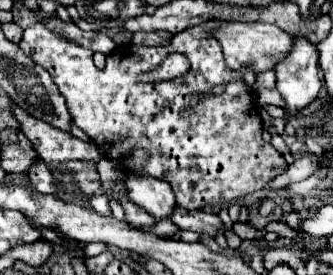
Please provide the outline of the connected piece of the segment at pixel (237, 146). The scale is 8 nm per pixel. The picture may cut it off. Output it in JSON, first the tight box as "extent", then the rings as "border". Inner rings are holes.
{"extent":[20,21,288,209],"border":[[[206,21],[196,27],[190,27],[172,37],[170,45],[164,47],[144,47],[144,45],[120,45],[106,57],[106,67],[96,69],[92,61],[92,51],[84,49],[76,43],[64,41],[58,35],[52,35],[42,23],[34,23],[24,31],[20,41],[20,49],[36,63],[42,65],[58,85],[60,93],[66,99],[66,107],[70,109],[70,117],[76,127],[80,127],[100,149],[100,153],[122,165],[124,173],[134,175],[150,175],[154,179],[168,181],[176,195],[176,203],[184,209],[202,209],[204,205],[222,205],[236,201],[248,193],[260,191],[266,187],[270,179],[284,173],[288,169],[286,159],[262,139],[262,119],[258,115],[258,105],[250,93],[250,89],[242,83],[240,71],[230,71],[224,65],[220,43],[210,37],[212,27],[220,27],[224,21]],[[170,53],[182,53],[190,59],[192,67],[184,77],[174,81],[160,83],[138,83],[138,75],[142,71],[158,67]],[[222,85],[224,91],[214,95],[214,87]],[[132,149],[144,149],[148,153],[148,161],[144,167],[128,165]]]}

